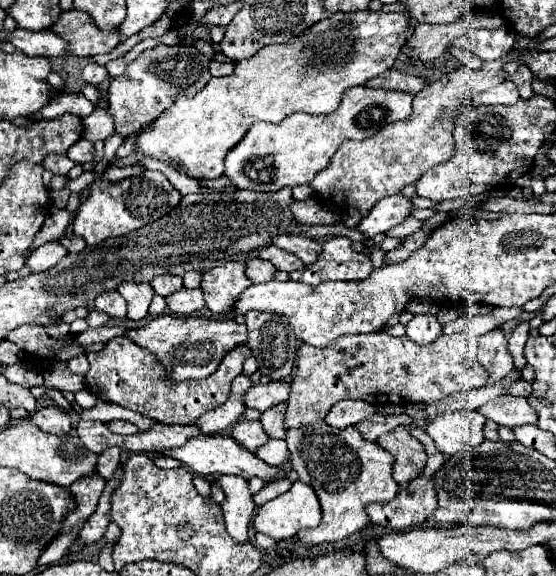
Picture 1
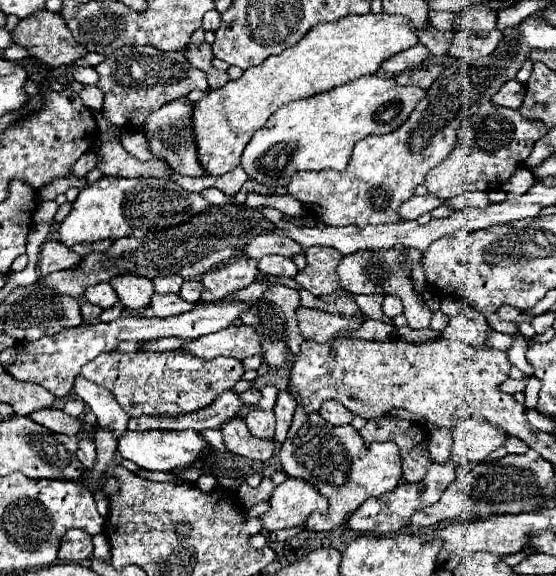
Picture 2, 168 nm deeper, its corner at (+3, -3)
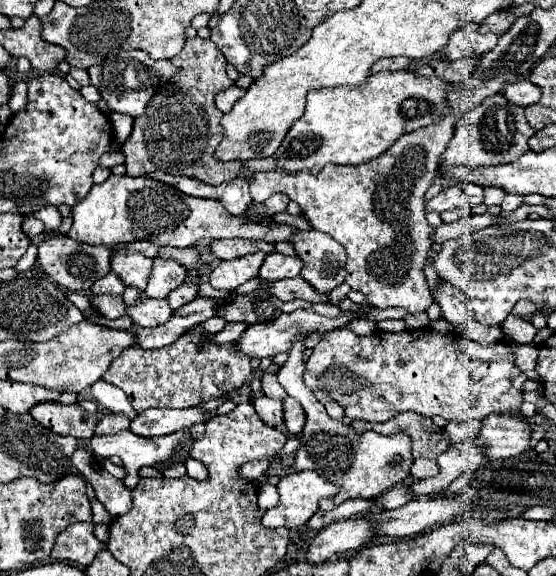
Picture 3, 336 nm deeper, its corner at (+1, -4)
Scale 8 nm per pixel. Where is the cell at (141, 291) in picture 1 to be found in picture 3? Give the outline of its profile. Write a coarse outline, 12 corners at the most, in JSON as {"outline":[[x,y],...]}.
{"outline":[[115,252],[111,270],[127,288],[145,292],[153,260]]}

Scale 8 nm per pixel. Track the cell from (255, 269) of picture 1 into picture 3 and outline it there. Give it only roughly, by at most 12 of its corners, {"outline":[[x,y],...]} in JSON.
{"outline":[[305,340],[277,372],[305,426],[295,470],[339,484],[321,510],[409,476],[407,434],[357,434],[303,384]]}

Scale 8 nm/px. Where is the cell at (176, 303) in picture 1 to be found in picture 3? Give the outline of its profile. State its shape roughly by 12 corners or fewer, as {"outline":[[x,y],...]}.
{"outline":[[139,300],[127,314],[139,326],[165,324],[173,310],[167,300]]}

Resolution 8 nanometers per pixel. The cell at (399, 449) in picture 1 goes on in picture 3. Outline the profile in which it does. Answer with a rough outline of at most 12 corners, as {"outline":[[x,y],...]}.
{"outline":[[399,412],[387,422],[355,420],[357,434],[405,432],[411,438],[411,476],[437,476],[437,456],[449,438],[433,420]]}

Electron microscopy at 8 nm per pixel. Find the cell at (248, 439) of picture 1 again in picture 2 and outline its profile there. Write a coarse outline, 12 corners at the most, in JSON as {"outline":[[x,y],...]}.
{"outline":[[251,407],[245,423],[259,439],[273,439],[275,413]]}

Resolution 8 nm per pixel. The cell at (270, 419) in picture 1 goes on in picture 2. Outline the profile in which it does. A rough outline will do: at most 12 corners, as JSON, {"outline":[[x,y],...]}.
{"outline":[[279,391],[275,417],[275,441],[283,443],[291,427],[295,399]]}

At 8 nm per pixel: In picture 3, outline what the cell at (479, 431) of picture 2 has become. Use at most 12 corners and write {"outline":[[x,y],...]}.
{"outline":[[519,418],[481,420],[485,456],[501,460],[529,450],[531,428]]}

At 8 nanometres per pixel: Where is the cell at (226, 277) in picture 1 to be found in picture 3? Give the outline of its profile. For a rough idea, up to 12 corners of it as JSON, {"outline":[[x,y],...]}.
{"outline":[[263,252],[221,262],[209,282],[217,290],[235,290],[259,276]]}

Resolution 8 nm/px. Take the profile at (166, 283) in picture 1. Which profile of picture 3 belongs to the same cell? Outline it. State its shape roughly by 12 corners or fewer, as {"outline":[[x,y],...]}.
{"outline":[[153,260],[145,294],[167,298],[185,282],[185,268],[173,260]]}

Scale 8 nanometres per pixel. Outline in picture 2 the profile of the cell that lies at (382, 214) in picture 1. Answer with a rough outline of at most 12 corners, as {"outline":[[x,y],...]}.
{"outline":[[415,195],[401,205],[403,219],[417,219],[445,199]]}

